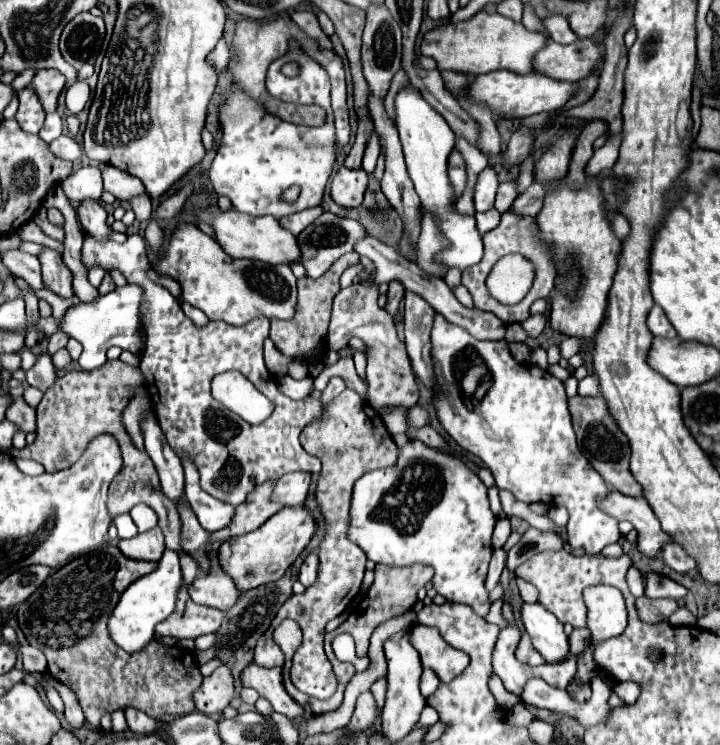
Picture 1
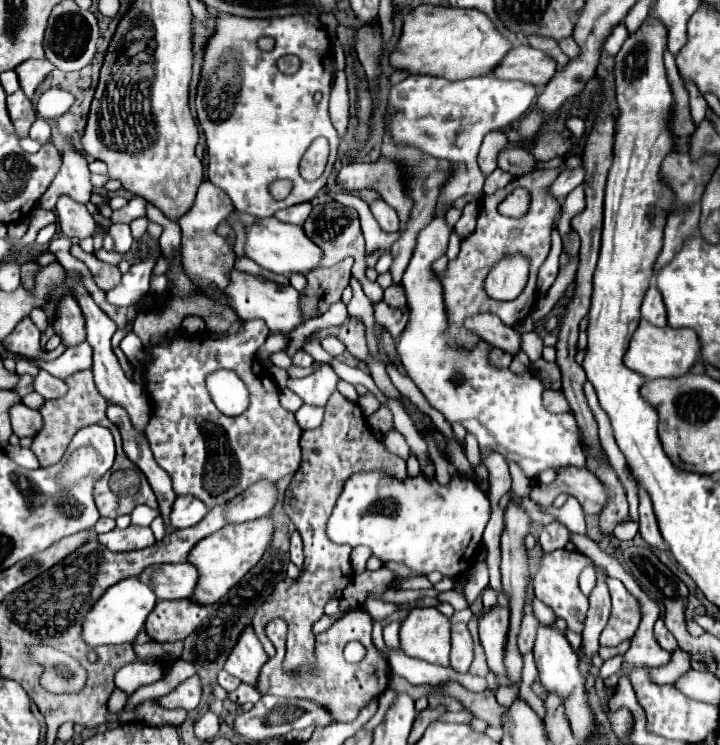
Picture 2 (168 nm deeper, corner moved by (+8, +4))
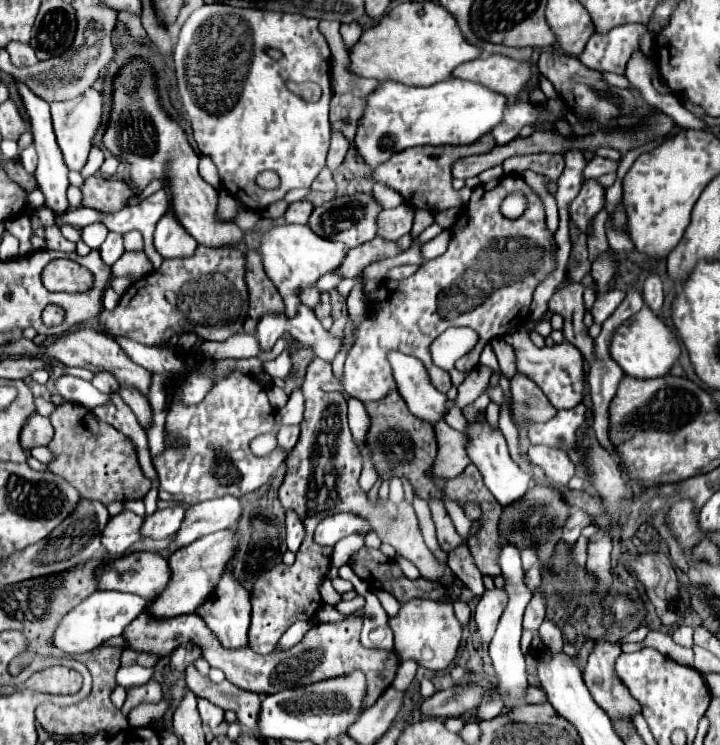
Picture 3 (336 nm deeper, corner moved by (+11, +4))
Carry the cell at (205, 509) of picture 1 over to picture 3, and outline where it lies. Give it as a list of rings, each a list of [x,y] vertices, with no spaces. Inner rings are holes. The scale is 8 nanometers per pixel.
[[[181,506],[155,510],[155,514],[145,518],[145,522],[141,526],[141,536],[153,538],[153,540],[169,538],[181,528],[183,520],[185,520],[185,508],[181,508]]]

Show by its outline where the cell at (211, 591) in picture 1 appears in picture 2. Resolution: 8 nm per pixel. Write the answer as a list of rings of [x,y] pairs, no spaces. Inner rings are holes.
[[[160,564],[150,572],[150,588],[158,600],[192,598],[192,588],[196,586],[198,572],[192,564]]]

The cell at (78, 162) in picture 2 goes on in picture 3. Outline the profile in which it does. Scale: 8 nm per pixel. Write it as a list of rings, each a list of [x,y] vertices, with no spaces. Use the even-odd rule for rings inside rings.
[[[89,88],[87,92],[83,92],[81,96],[77,96],[73,100],[51,104],[51,118],[53,118],[57,144],[63,152],[63,160],[69,170],[81,172],[81,168],[85,166],[89,150],[91,150],[91,138],[93,138],[93,134],[99,126],[99,120],[101,120],[101,108],[103,108],[101,94],[95,88]]]

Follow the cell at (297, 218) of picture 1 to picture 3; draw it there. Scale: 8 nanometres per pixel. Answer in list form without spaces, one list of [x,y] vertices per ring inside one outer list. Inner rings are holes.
[[[301,200],[301,202],[289,204],[283,218],[287,224],[307,224],[311,212],[313,212],[313,206],[307,200]]]

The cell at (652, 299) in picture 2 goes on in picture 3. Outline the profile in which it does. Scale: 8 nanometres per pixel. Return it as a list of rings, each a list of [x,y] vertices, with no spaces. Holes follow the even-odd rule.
[[[657,274],[647,276],[647,280],[643,284],[643,300],[653,312],[661,310],[661,306],[663,306],[663,286],[661,286],[661,280],[659,280]]]

